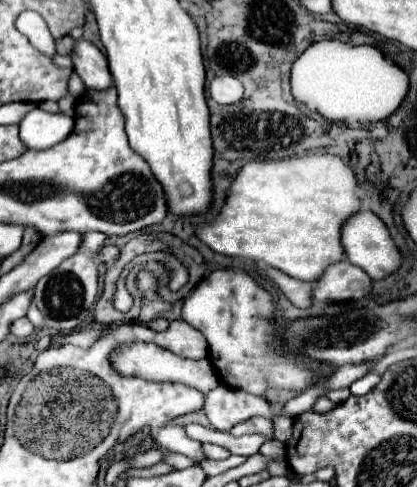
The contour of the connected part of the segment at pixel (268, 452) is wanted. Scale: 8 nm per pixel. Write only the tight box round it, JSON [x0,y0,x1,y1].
[259,440,286,460]

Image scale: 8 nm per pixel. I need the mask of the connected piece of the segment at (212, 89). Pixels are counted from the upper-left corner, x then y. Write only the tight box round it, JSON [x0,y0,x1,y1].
[209,76,243,104]

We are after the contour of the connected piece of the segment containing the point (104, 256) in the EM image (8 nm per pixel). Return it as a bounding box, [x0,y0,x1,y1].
[99,244,119,264]

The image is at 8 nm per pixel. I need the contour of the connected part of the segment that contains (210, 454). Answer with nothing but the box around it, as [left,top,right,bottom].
[203,444,229,460]

